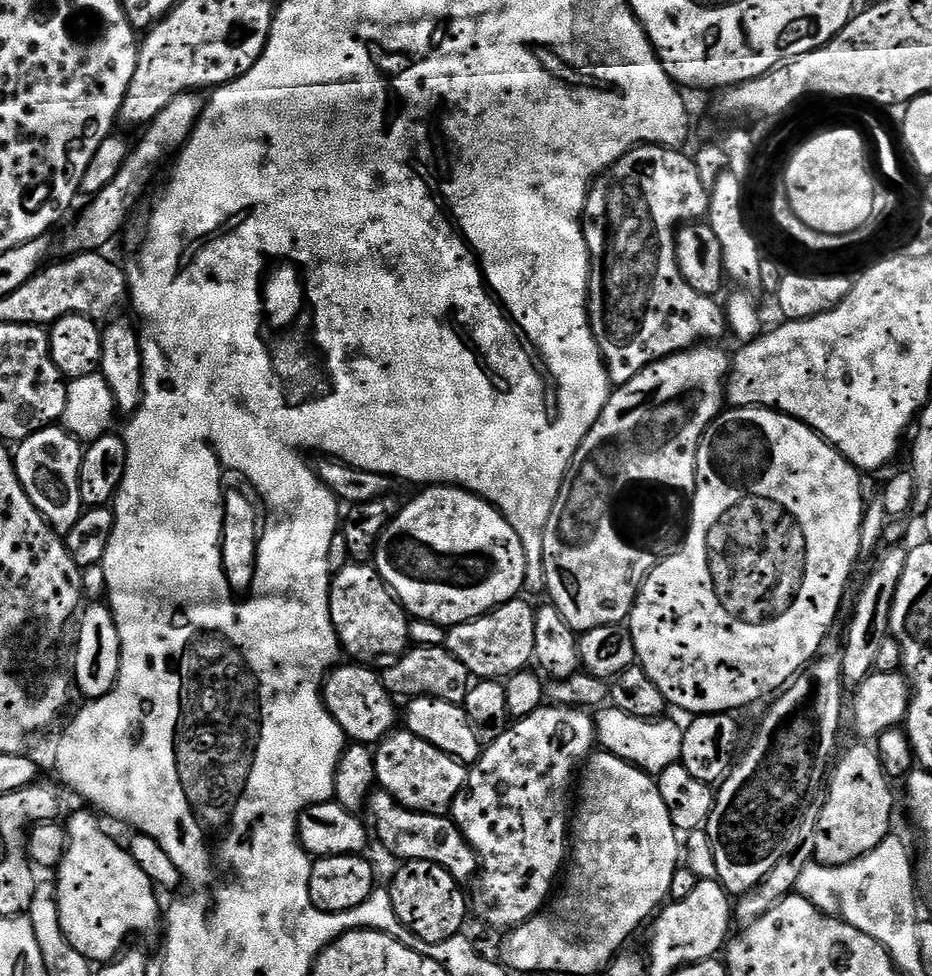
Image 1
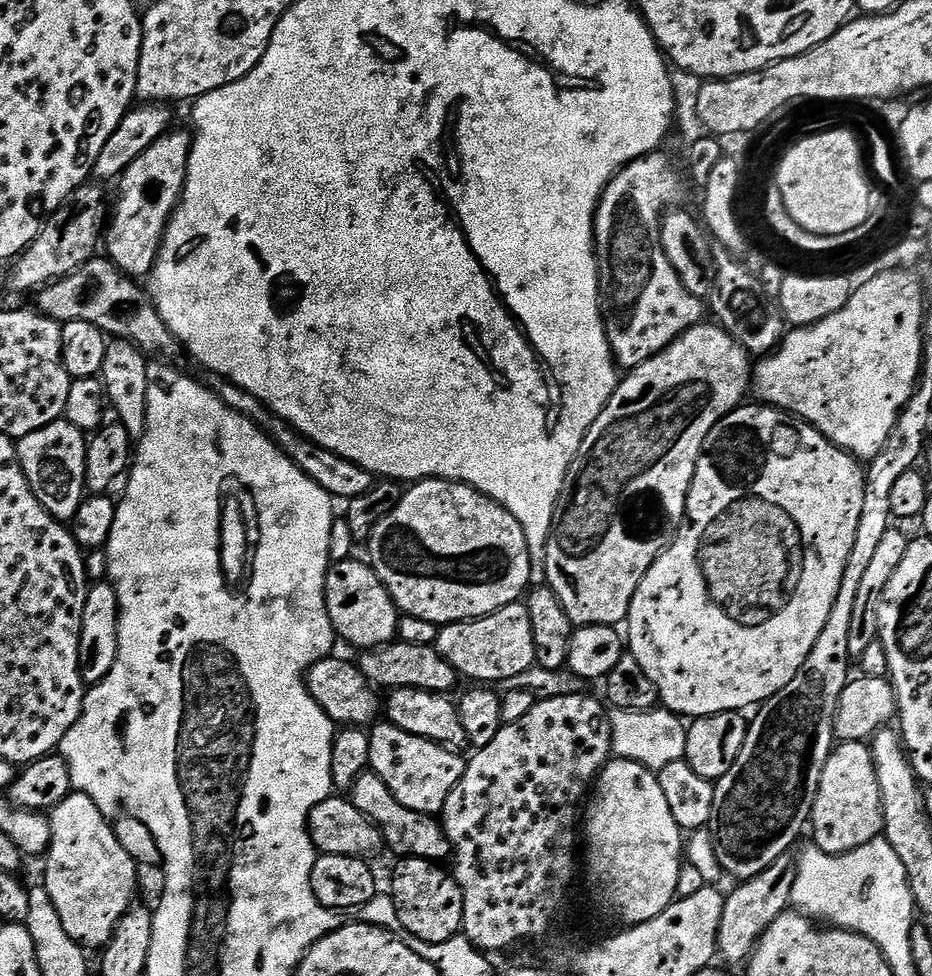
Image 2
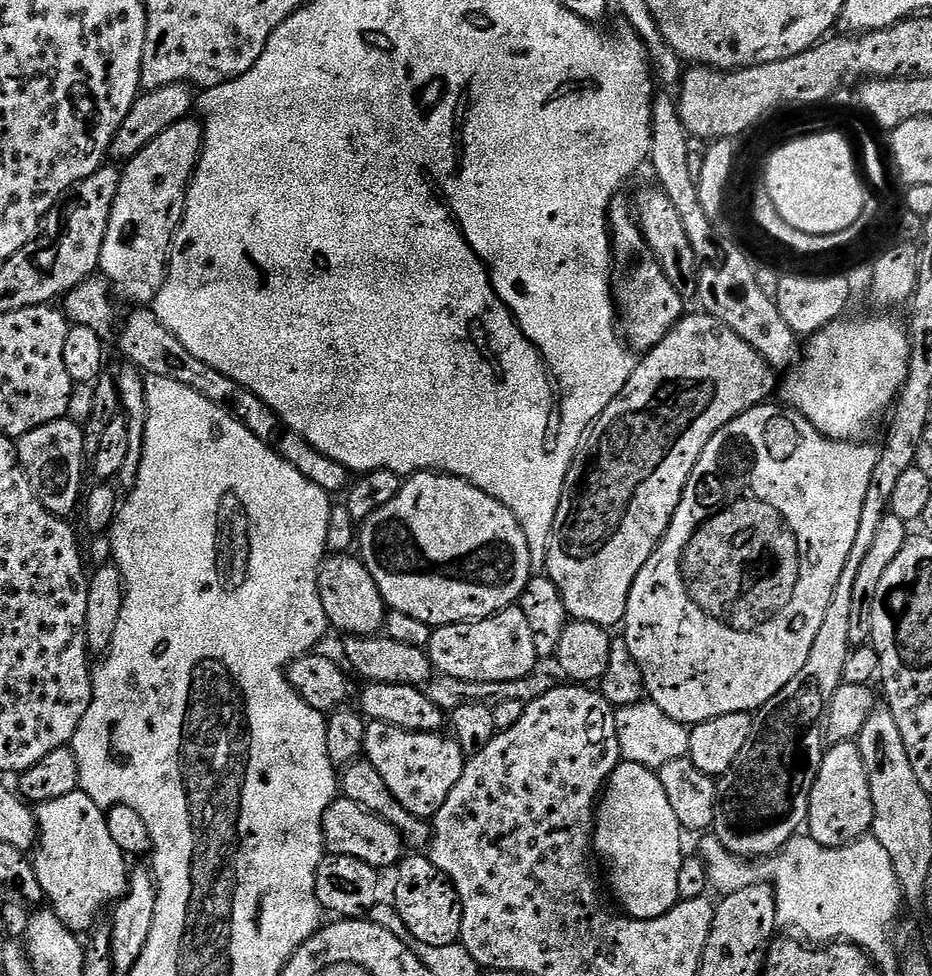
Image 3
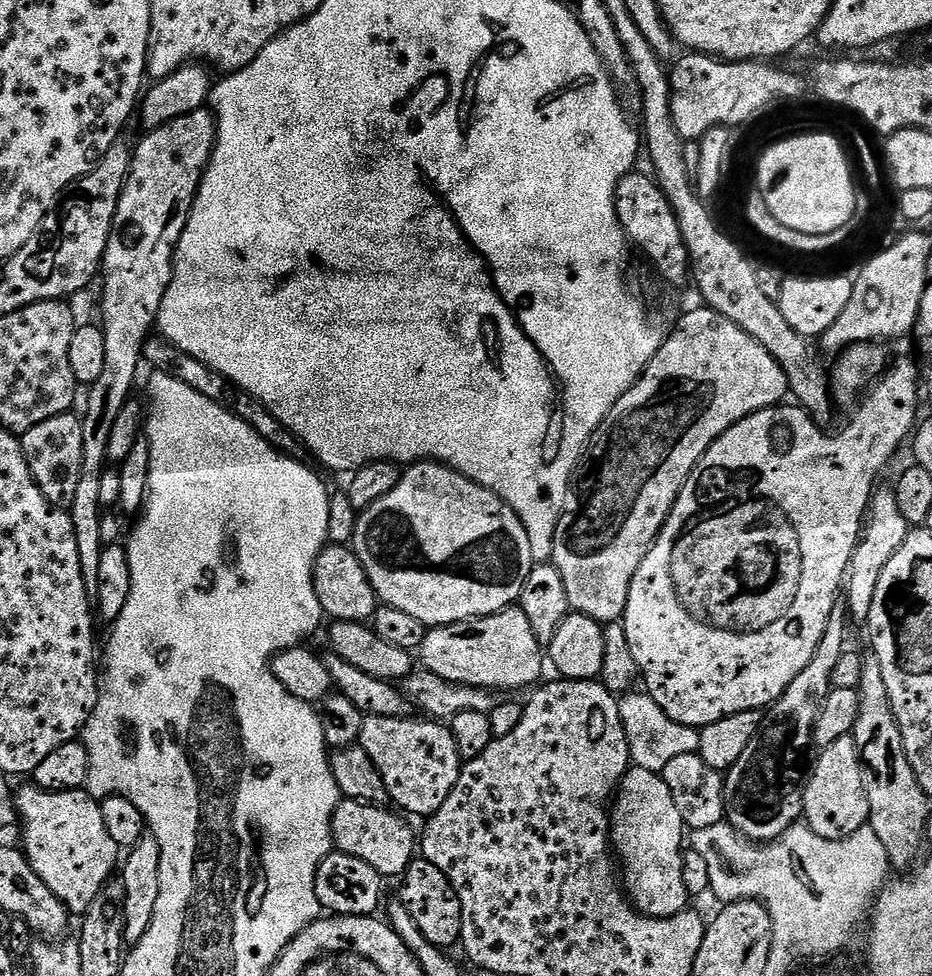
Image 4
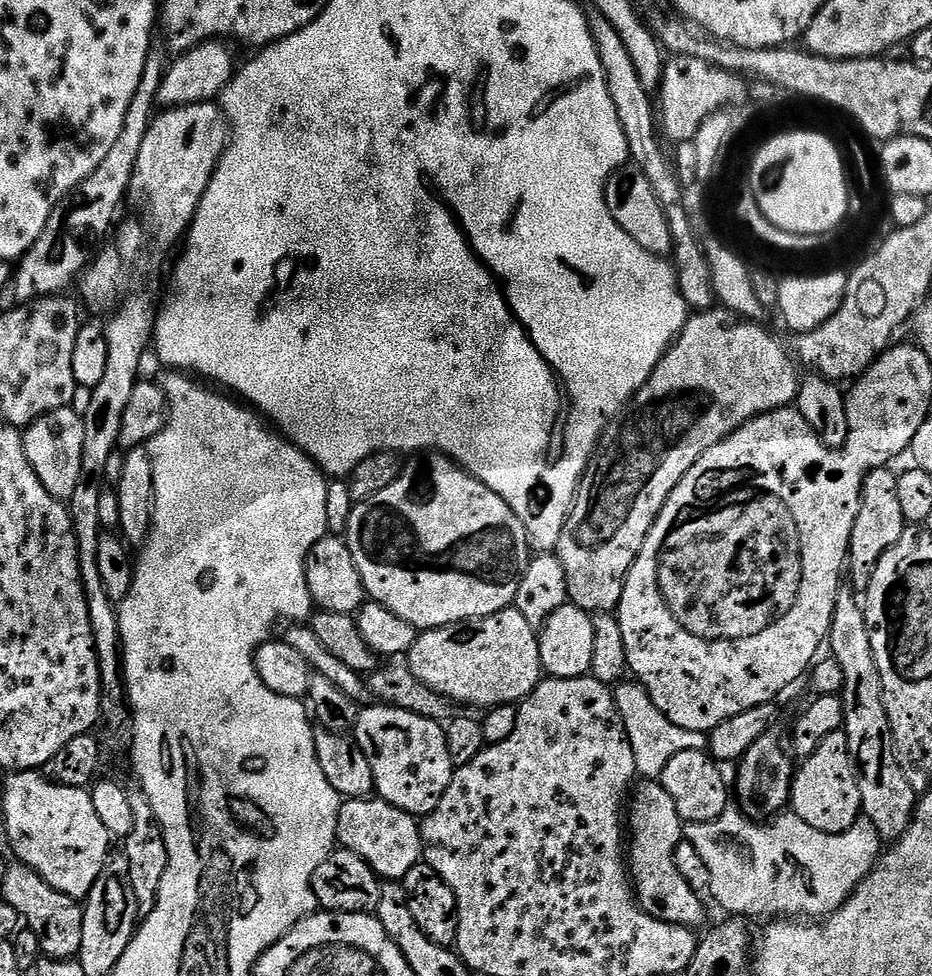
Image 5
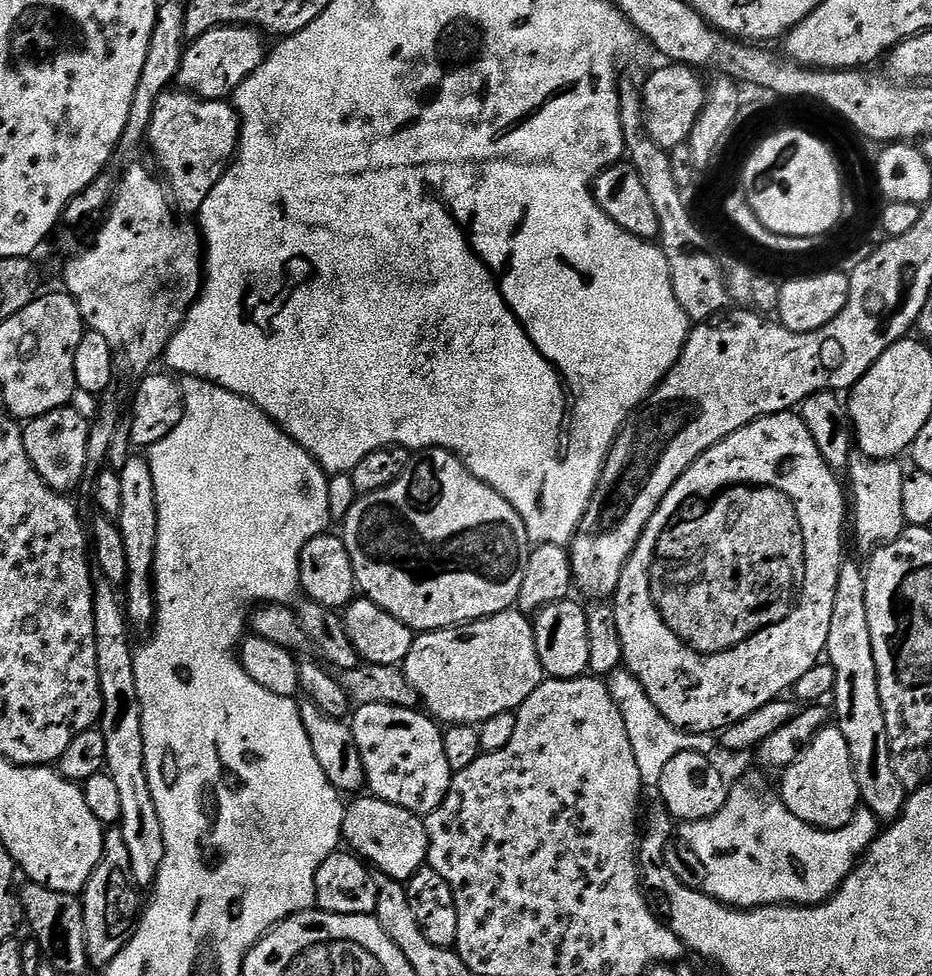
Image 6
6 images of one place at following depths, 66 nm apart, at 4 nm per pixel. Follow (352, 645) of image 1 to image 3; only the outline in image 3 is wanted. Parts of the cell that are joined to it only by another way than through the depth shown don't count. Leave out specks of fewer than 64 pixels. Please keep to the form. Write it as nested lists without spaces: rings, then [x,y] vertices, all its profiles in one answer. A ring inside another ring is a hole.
[[[332,554],[320,566],[318,578],[322,610],[326,610],[326,618],[333,629],[344,632],[348,636],[374,636],[384,627],[386,619],[386,605],[370,570],[366,570],[364,561],[356,554]]]

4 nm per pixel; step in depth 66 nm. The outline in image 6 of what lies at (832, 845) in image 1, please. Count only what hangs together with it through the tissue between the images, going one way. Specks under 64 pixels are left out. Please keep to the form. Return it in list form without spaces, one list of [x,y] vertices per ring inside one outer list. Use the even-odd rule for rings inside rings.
[[[825,726],[804,749],[804,753],[793,764],[783,769],[784,781],[778,795],[784,805],[802,822],[813,828],[841,828],[854,818],[862,801],[858,782],[852,765],[850,746],[838,726]]]

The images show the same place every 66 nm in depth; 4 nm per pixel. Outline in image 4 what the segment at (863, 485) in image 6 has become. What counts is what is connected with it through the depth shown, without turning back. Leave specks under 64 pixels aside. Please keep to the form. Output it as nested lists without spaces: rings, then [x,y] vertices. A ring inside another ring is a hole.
[[[877,487],[868,504],[868,514],[860,534],[860,541],[856,543],[854,554],[848,563],[846,577],[846,603],[848,614],[853,625],[867,625],[870,618],[870,606],[874,603],[874,594],[878,590],[878,578],[882,578],[882,570],[898,554],[898,546],[906,542],[910,525],[902,510],[898,507],[898,498],[891,487]]]

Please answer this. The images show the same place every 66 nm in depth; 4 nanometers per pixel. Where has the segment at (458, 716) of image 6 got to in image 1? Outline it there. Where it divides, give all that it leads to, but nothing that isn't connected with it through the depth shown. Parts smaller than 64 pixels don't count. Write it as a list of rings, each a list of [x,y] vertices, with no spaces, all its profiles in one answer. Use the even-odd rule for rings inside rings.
[[[517,598],[493,608],[477,620],[451,625],[446,632],[446,647],[473,677],[481,680],[507,678],[525,671],[533,663],[535,621],[536,608],[528,605],[524,598]]]

